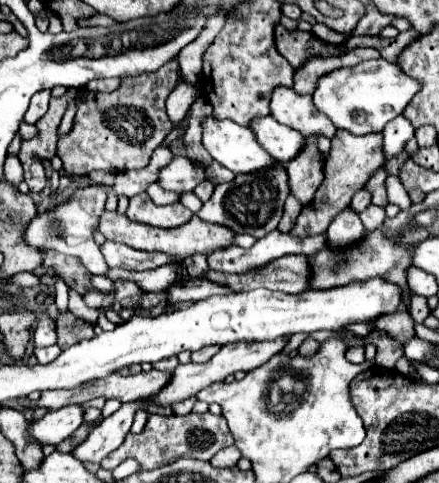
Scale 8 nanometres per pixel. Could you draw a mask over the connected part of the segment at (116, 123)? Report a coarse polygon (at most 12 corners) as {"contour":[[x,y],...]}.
{"contour":[[178,61],[78,103],[68,175],[144,169],[172,125]]}

